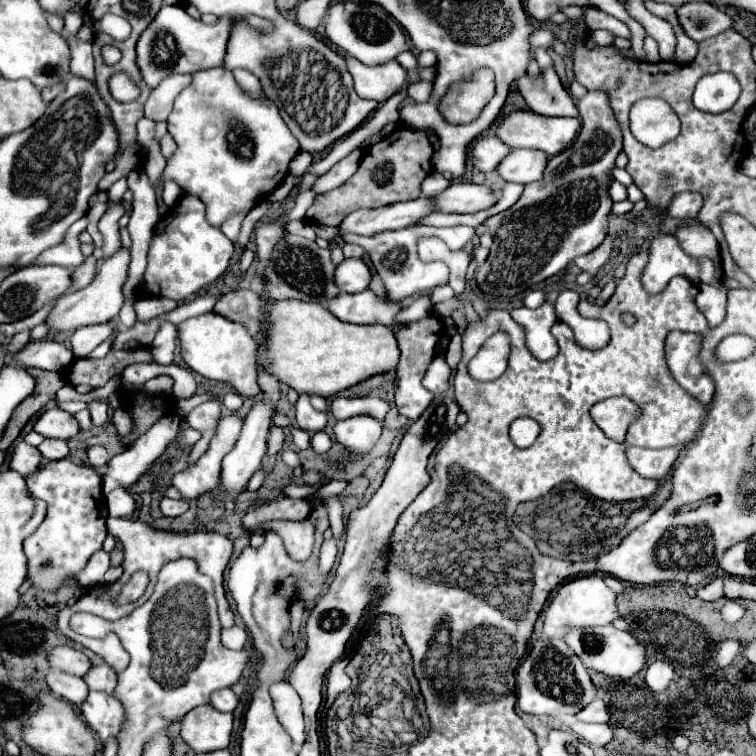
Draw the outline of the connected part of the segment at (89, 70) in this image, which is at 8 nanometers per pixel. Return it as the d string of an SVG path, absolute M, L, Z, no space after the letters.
M75 36L69 40L71 48L71 76L95 80L93 74L93 54L89 42L79 42Z

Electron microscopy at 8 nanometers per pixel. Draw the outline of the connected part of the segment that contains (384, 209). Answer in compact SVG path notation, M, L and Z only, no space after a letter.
M417 198L399 204L387 204L373 210L355 210L339 226L339 236L351 232L361 236L373 236L387 230L399 230L415 224L421 216L435 212L431 198Z

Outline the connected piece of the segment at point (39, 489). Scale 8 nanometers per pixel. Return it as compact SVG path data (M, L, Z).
M69 458L43 464L35 474L27 476L27 486L33 496L47 502L47 516L35 534L27 536L23 542L27 556L27 578L33 588L43 592L57 592L69 578L73 578L87 560L103 548L107 536L105 528L105 501L101 476L83 464L73 464Z

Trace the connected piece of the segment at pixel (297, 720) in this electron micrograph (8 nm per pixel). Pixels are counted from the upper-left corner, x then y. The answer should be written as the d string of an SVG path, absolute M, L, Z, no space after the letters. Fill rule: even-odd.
M283 680L273 682L269 686L269 694L273 698L273 708L281 726L287 730L287 734L299 748L305 742L305 732L303 732L303 708L301 700L297 698L297 692Z

